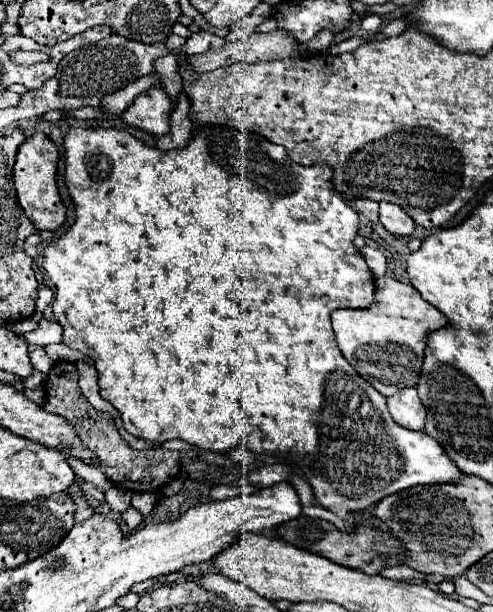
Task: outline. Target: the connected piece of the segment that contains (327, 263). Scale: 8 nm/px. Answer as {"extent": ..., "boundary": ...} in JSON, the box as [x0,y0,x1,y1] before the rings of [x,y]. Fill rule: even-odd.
{"extent":[44,126,462,518],"boundary":[[[206,126],[206,128],[200,128],[188,148],[184,150],[172,150],[172,152],[160,152],[158,148],[152,148],[152,146],[144,146],[142,142],[138,142],[134,136],[122,132],[122,130],[104,130],[104,128],[72,128],[66,138],[64,138],[64,148],[66,148],[66,186],[70,190],[70,196],[76,204],[76,222],[74,226],[70,226],[70,230],[66,232],[66,236],[62,236],[60,240],[56,242],[50,242],[46,248],[44,248],[44,268],[50,276],[50,280],[54,282],[56,286],[56,298],[52,302],[52,312],[54,312],[54,318],[56,322],[62,326],[62,342],[72,348],[72,350],[78,350],[82,352],[84,356],[90,356],[94,360],[94,366],[100,374],[100,396],[104,400],[108,400],[118,412],[120,412],[120,418],[124,422],[124,428],[126,432],[130,432],[132,436],[136,438],[142,438],[142,440],[152,440],[152,442],[166,442],[166,440],[184,440],[200,450],[206,450],[206,452],[216,452],[216,454],[226,454],[228,450],[236,448],[236,446],[262,446],[264,452],[294,452],[300,456],[300,468],[302,468],[302,474],[306,476],[306,480],[310,482],[312,486],[312,492],[316,496],[316,502],[320,506],[324,506],[326,510],[338,514],[340,518],[348,518],[350,514],[358,514],[362,510],[366,510],[370,504],[376,504],[380,502],[382,498],[390,496],[390,494],[396,494],[404,488],[410,488],[410,486],[416,486],[416,484],[444,484],[444,482],[456,482],[462,472],[452,464],[452,460],[446,456],[446,452],[438,446],[436,440],[432,440],[426,432],[414,432],[414,430],[408,430],[408,428],[402,428],[398,424],[394,424],[388,408],[386,408],[386,398],[380,394],[380,392],[374,392],[374,388],[370,388],[370,384],[366,384],[366,380],[362,380],[362,376],[358,376],[358,372],[346,362],[346,358],[342,356],[336,340],[334,340],[334,332],[332,332],[332,326],[330,326],[330,312],[332,310],[338,310],[338,308],[356,308],[358,306],[358,296],[354,294],[360,294],[360,308],[366,308],[372,304],[374,300],[374,278],[372,278],[372,272],[368,270],[364,258],[360,256],[360,252],[354,248],[352,240],[358,232],[358,214],[352,210],[352,206],[348,204],[348,200],[344,200],[344,196],[338,196],[338,192],[334,192],[334,184],[332,184],[332,170],[328,164],[322,164],[322,166],[300,166],[300,164],[294,164],[292,160],[286,160],[288,154],[286,154],[286,148],[284,146],[276,146],[268,140],[264,140],[262,136],[258,134],[252,134],[252,132],[238,132],[234,128],[216,128],[216,126]]]}

